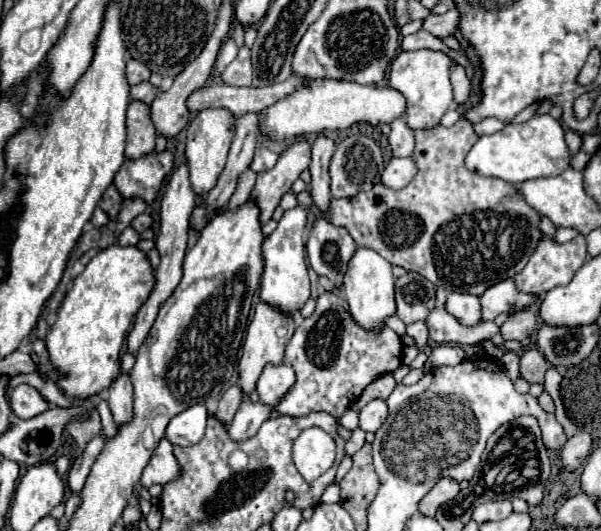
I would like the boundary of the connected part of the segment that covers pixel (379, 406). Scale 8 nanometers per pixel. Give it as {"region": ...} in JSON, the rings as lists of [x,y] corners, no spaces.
{"region":[[[373,399],[359,411],[359,427],[363,431],[377,431],[387,419],[387,403],[383,399]]]}

